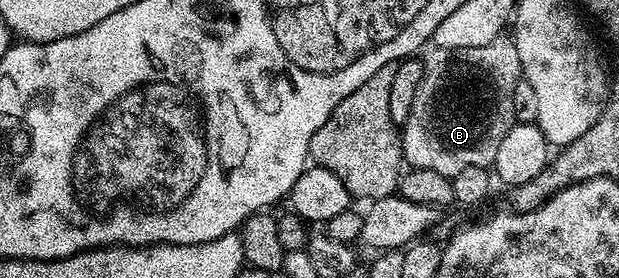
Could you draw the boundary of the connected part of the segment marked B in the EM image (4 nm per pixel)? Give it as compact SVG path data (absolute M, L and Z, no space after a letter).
M501 36L484 47L452 47L433 49L433 54L429 58L423 59L424 71L422 72L421 82L417 84L417 94L414 96L413 107L410 108L409 118L402 125L402 145L404 148L404 161L411 169L430 168L430 172L442 172L446 177L451 178L458 172L462 172L462 168L488 168L492 166L494 156L498 156L498 144L502 144L502 139L506 136L506 132L510 132L510 128L516 122L514 116L514 84L522 81L520 69L522 68L522 60L518 60L518 48L514 44L511 36Z

